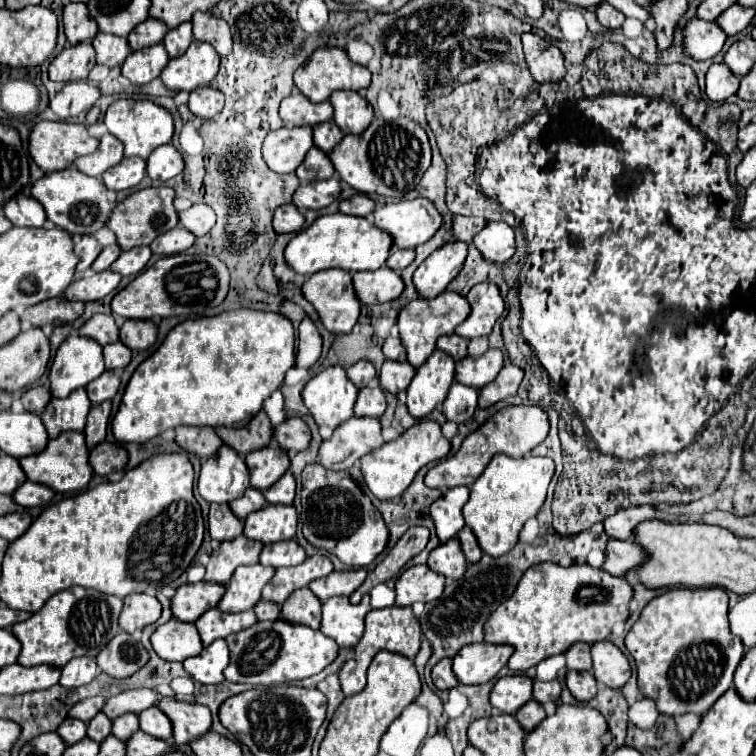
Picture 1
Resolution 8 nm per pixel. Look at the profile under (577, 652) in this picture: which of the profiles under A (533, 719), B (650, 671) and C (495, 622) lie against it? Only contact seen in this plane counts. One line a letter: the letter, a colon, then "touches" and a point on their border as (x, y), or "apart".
A: apart
B: apart
C: touches (574, 643)

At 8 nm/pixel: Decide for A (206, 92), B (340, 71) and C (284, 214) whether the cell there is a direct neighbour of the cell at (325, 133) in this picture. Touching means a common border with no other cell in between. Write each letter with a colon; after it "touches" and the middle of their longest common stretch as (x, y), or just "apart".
A: apart
B: apart
C: apart

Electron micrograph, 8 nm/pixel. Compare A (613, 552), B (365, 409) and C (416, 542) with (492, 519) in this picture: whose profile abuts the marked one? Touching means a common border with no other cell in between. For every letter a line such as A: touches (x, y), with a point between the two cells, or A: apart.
A: apart
B: apart
C: apart

